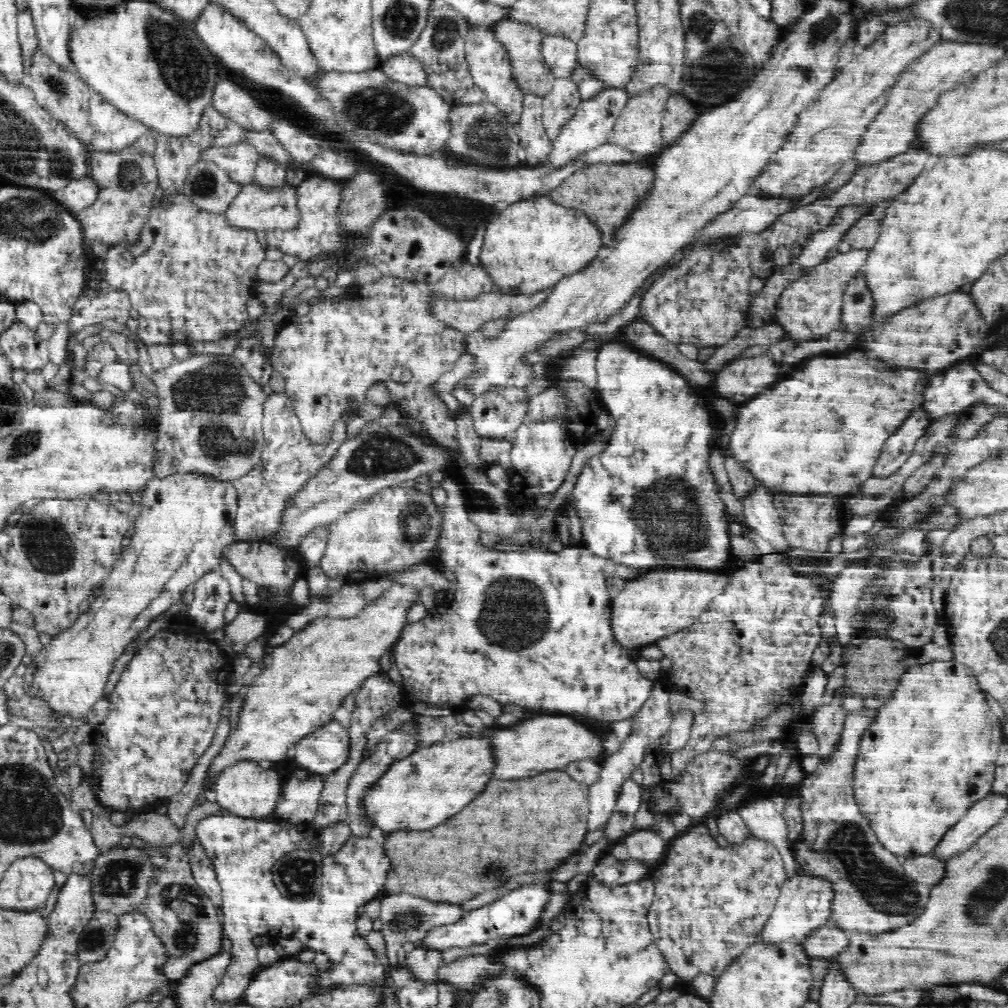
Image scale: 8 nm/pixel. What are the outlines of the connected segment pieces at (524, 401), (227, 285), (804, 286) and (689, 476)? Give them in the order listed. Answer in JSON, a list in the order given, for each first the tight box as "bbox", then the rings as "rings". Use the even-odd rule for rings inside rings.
[{"bbox":[468,386,530,440],"rings":[[[512,386],[474,399],[468,410],[480,436],[512,440],[518,429],[529,422],[530,401],[526,390]]]},{"bbox":[102,196,265,349],"rings":[[[182,196],[172,202],[172,206],[162,206],[160,202],[157,202],[151,216],[152,222],[143,230],[143,237],[140,240],[140,244],[136,244],[136,246],[120,246],[119,249],[111,250],[106,257],[102,258],[102,278],[113,288],[125,290],[130,295],[131,305],[140,314],[138,316],[138,330],[136,335],[142,344],[149,346],[150,349],[160,345],[171,347],[173,344],[187,342],[218,342],[218,340],[224,340],[224,338],[236,335],[240,330],[249,326],[251,320],[246,309],[246,304],[248,304],[250,298],[256,296],[256,288],[260,285],[257,268],[265,260],[265,251],[262,250],[255,231],[232,227],[225,222],[225,217],[222,213],[212,214],[204,212],[189,204],[187,199]]]},{"bbox":[773,247,871,340],"rings":[[[865,247],[861,250],[836,254],[824,260],[822,264],[812,267],[783,290],[777,312],[773,315],[773,321],[785,326],[788,338],[814,340],[841,328],[846,289],[850,282],[864,275],[867,269],[866,262],[871,255],[870,250],[871,248]]]},{"bbox":[573,341,759,570],"rings":[[[618,341],[604,343],[596,354],[595,367],[598,377],[599,394],[616,421],[616,426],[611,432],[609,445],[597,456],[590,458],[582,469],[577,483],[573,488],[575,508],[582,522],[582,546],[585,546],[597,557],[608,559],[616,564],[630,567],[637,570],[652,570],[656,567],[695,565],[702,568],[720,567],[721,565],[729,570],[732,566],[732,559],[738,556],[758,556],[759,550],[756,545],[744,536],[736,536],[734,532],[727,530],[727,523],[724,513],[724,506],[717,495],[717,485],[710,470],[708,469],[709,445],[712,438],[712,426],[710,425],[713,414],[698,403],[696,403],[695,389],[689,384],[680,373],[656,361],[646,355],[642,355],[627,344]]]}]

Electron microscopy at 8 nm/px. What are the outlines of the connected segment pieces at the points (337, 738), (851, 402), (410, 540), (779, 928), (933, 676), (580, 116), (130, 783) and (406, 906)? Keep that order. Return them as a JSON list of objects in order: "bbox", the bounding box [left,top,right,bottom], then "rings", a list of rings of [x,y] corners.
[{"bbox":[295,720,351,775],"rings":[[[330,720],[295,744],[296,766],[313,774],[330,775],[340,770],[351,755],[350,730]]]},{"bbox":[722,350,931,497],"rings":[[[856,350],[832,358],[812,357],[788,380],[780,380],[764,394],[740,403],[734,422],[722,422],[727,429],[722,447],[724,458],[736,460],[771,494],[805,497],[856,494],[860,484],[872,477],[872,464],[876,464],[884,440],[908,416],[912,406],[923,403],[922,390],[931,382],[931,376],[892,369]]]},{"bbox":[321,484,444,584],"rings":[[[411,484],[382,489],[370,501],[364,501],[351,513],[340,517],[327,531],[327,547],[321,568],[328,578],[336,580],[338,584],[392,578],[396,573],[408,571],[413,565],[428,560],[434,554],[432,550],[439,548],[443,512],[444,505],[439,506],[433,493],[426,494],[422,490],[416,490]]]},{"bbox":[760,867,835,942],"rings":[[[802,867],[796,868],[794,875],[786,878],[779,886],[779,897],[774,912],[760,936],[772,942],[806,940],[832,920],[835,898],[834,883],[829,878],[808,874]]]},{"bbox":[854,660,1007,856],"rings":[[[932,660],[930,664],[918,664],[911,665],[900,676],[898,680],[898,686],[896,690],[890,694],[892,698],[888,702],[879,701],[875,706],[876,712],[873,718],[874,722],[870,723],[868,728],[862,734],[862,738],[858,740],[860,744],[860,752],[858,752],[858,760],[856,760],[856,772],[854,775],[854,790],[856,790],[856,800],[860,802],[862,810],[864,810],[864,816],[870,818],[872,822],[872,828],[876,830],[880,842],[888,847],[895,855],[900,856],[918,856],[928,855],[928,852],[932,850],[932,846],[940,838],[950,826],[954,826],[960,818],[966,814],[966,811],[970,806],[975,805],[976,802],[983,801],[990,795],[992,780],[994,780],[995,774],[995,762],[1000,747],[1007,738],[1003,735],[1003,724],[999,720],[998,716],[992,712],[992,708],[988,706],[988,700],[986,700],[986,694],[984,694],[984,688],[980,685],[980,679],[976,678],[972,674],[972,670],[968,666],[964,666],[960,660]]]},{"bbox":[549,86,630,166],"rings":[[[625,86],[620,88],[603,88],[600,92],[593,95],[592,98],[584,99],[577,106],[577,113],[564,126],[559,137],[553,141],[549,164],[551,166],[565,165],[582,153],[611,142],[614,127],[623,116],[623,110],[627,107],[629,98],[630,96]]]},{"bbox":[89,611,237,813],"rings":[[[182,611],[177,612],[172,618],[170,618],[169,612],[167,612],[168,623],[165,628],[161,628],[156,631],[153,637],[151,637],[146,644],[143,644],[139,651],[135,652],[132,660],[125,667],[124,672],[120,676],[114,691],[112,692],[109,701],[109,713],[103,724],[96,726],[94,730],[93,738],[90,742],[94,746],[95,753],[92,760],[92,770],[89,775],[89,780],[92,784],[92,789],[97,800],[100,804],[110,806],[116,811],[123,813],[130,811],[138,811],[144,808],[146,804],[156,802],[160,799],[168,800],[175,797],[184,790],[184,786],[187,785],[188,777],[191,776],[192,769],[195,768],[199,758],[207,752],[208,748],[215,740],[216,733],[220,730],[220,724],[224,720],[224,708],[228,700],[227,687],[231,683],[231,678],[237,676],[236,668],[234,668],[234,660],[236,656],[229,656],[222,648],[219,647],[219,641],[225,637],[225,629],[217,628],[210,632],[204,632],[195,625],[192,619],[187,619],[181,615]]]},{"bbox":[378,892,465,964],"rings":[[[384,892],[380,897],[380,912],[378,919],[382,923],[380,933],[384,939],[387,950],[387,960],[391,964],[402,962],[407,954],[404,952],[404,944],[414,944],[420,946],[421,942],[428,936],[430,930],[434,930],[437,926],[446,926],[454,924],[460,920],[460,916],[465,912],[456,904],[450,902],[432,902],[420,896],[412,896],[410,892]]]}]

